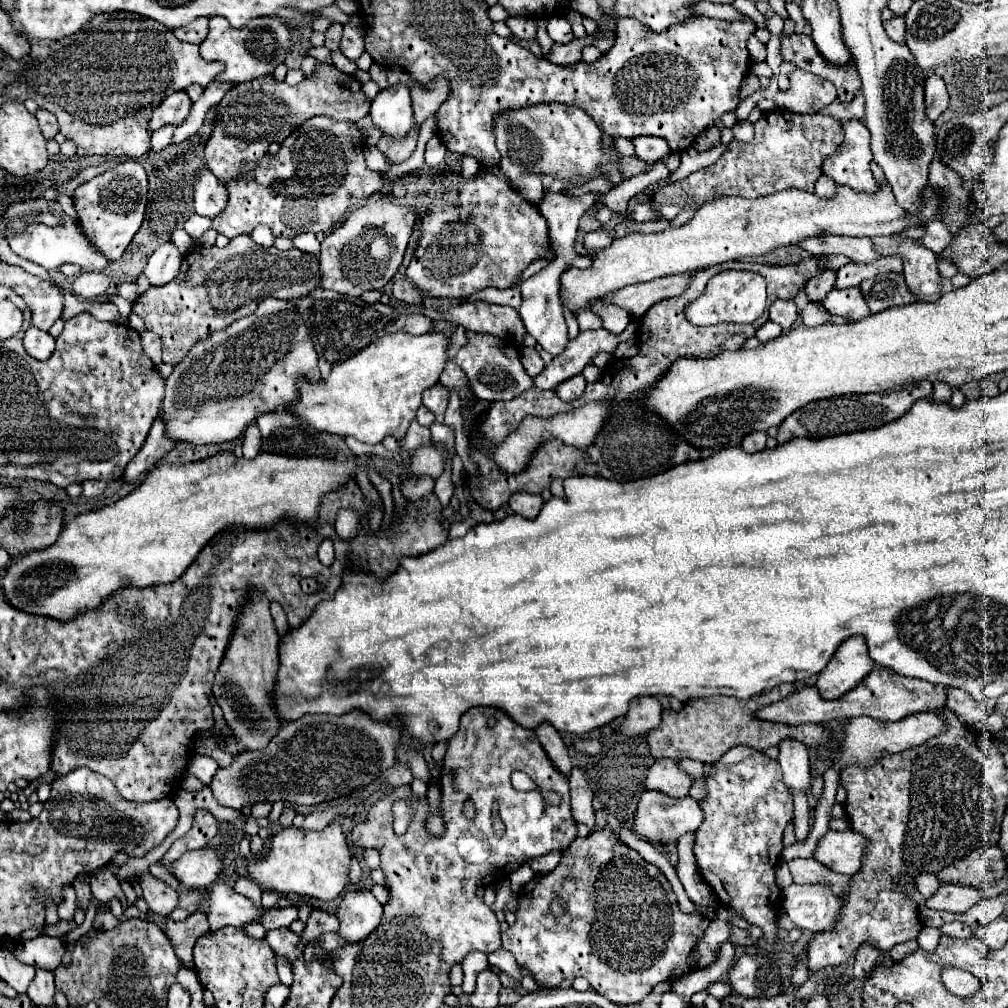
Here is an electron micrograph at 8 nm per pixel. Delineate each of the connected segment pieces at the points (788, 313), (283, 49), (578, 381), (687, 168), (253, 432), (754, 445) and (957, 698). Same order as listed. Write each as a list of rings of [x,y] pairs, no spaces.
[[[776,299],[770,305],[770,319],[774,323],[778,323],[784,331],[788,331],[796,323],[796,319],[798,319],[794,301],[790,301],[790,299]]]
[[[210,17],[208,37],[200,43],[200,55],[204,61],[220,61],[224,71],[218,81],[244,83],[262,75],[270,75],[278,63],[284,63],[290,49],[290,33],[286,23],[278,17],[256,17],[246,27],[234,29],[224,17]]]
[[[576,375],[576,377],[570,377],[568,381],[560,383],[556,387],[556,393],[558,393],[560,399],[572,401],[572,399],[580,399],[582,393],[584,393],[584,389],[586,389],[586,379],[582,375]]]
[[[718,143],[716,147],[712,147],[712,149],[704,151],[704,153],[698,153],[694,147],[688,147],[684,151],[684,161],[680,163],[680,167],[674,173],[670,173],[670,181],[684,179],[684,177],[688,177],[694,171],[700,171],[700,169],[712,165],[726,151],[726,147],[728,147],[726,143]]]
[[[252,421],[244,433],[244,457],[256,457],[258,455],[258,451],[260,451],[258,437],[260,437],[258,425],[256,425],[256,421]]]
[[[752,431],[742,439],[742,449],[748,453],[758,453],[766,447],[766,433],[764,431]]]
[[[948,689],[948,703],[946,707],[956,713],[956,717],[964,725],[974,725],[986,717],[986,709],[982,703],[978,703],[970,693],[964,689]]]

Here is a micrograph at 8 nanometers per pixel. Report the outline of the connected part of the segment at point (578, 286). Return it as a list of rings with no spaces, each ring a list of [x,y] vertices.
[[[888,181],[878,185],[874,193],[864,193],[848,185],[836,185],[836,193],[830,199],[822,199],[802,189],[784,189],[768,197],[744,199],[744,197],[718,197],[712,203],[704,203],[682,227],[668,227],[662,233],[630,233],[614,239],[612,245],[588,250],[595,255],[592,267],[568,269],[562,273],[562,295],[570,311],[578,311],[588,305],[590,299],[608,291],[616,291],[624,285],[652,281],[664,275],[678,275],[712,267],[724,261],[736,261],[744,257],[768,255],[782,245],[796,245],[808,237],[820,235],[844,235],[844,237],[884,237],[902,233],[908,227],[928,225],[928,221],[942,219],[942,191],[930,183],[922,189],[922,205],[916,213],[902,209],[896,203]]]

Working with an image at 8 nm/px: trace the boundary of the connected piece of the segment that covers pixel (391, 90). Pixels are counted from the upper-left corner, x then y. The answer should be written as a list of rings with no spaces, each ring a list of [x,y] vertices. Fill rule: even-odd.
[[[388,85],[380,91],[370,105],[370,119],[382,135],[396,141],[406,139],[416,123],[408,85]]]

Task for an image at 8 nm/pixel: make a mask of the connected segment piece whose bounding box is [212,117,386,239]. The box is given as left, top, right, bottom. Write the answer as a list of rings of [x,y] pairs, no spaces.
[[[330,117],[308,119],[280,145],[278,155],[266,157],[266,165],[264,161],[260,161],[260,169],[256,169],[256,177],[252,177],[252,181],[232,181],[232,185],[226,185],[228,203],[224,211],[218,217],[214,217],[212,227],[228,239],[242,233],[252,233],[252,229],[260,223],[266,223],[276,237],[288,239],[306,231],[328,233],[344,221],[346,211],[352,205],[352,197],[366,197],[376,191],[384,191],[384,175],[366,167],[364,145],[366,143],[360,129],[350,121],[336,121]]]

